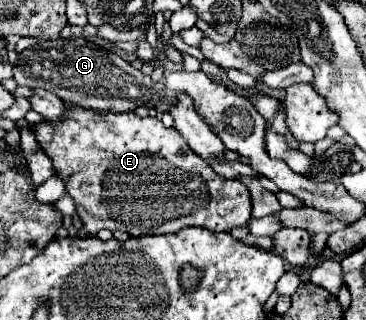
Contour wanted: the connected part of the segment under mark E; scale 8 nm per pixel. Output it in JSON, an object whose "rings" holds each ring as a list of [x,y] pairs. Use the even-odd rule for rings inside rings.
{"rings":[[[66,104],[68,120],[42,122],[36,126],[36,140],[52,160],[56,174],[62,178],[66,192],[74,198],[76,212],[88,234],[98,230],[124,230],[130,236],[168,234],[184,226],[204,226],[216,232],[228,232],[252,220],[250,192],[240,180],[224,180],[214,174],[200,156],[196,156],[176,128],[166,128],[158,118],[138,118],[134,112],[104,116],[92,110],[80,110]]]}

